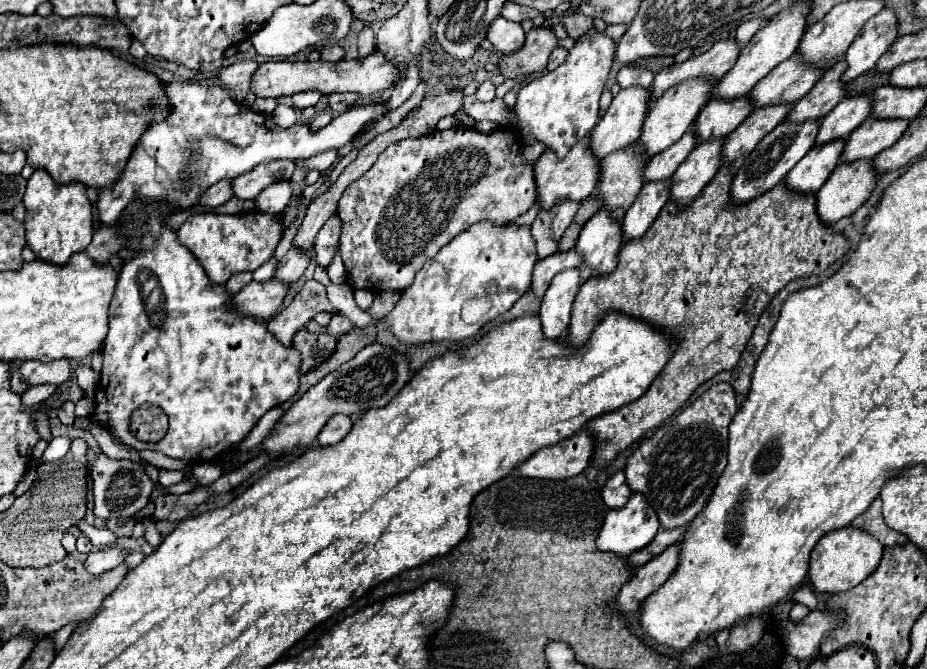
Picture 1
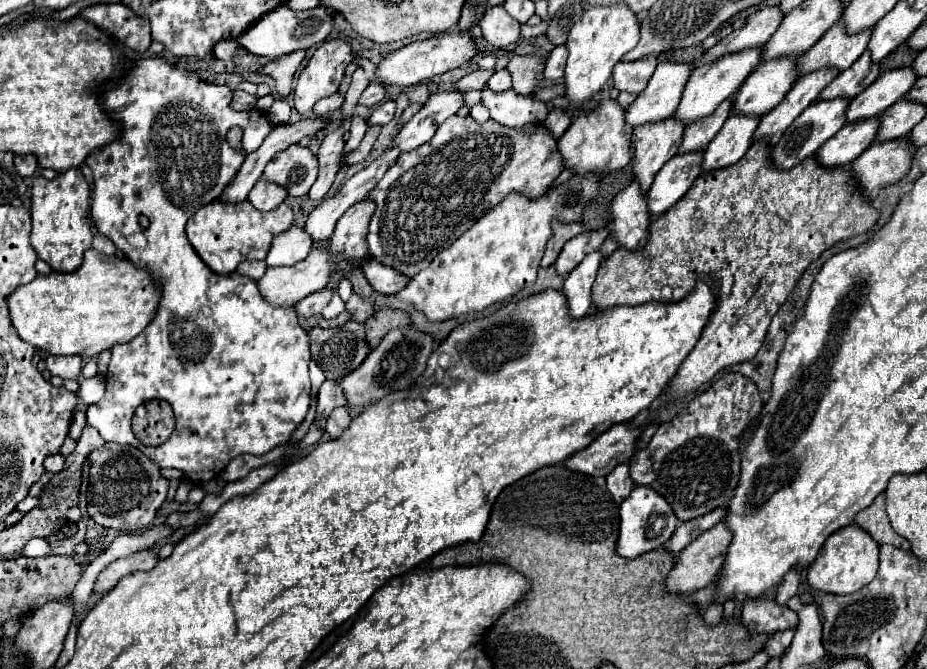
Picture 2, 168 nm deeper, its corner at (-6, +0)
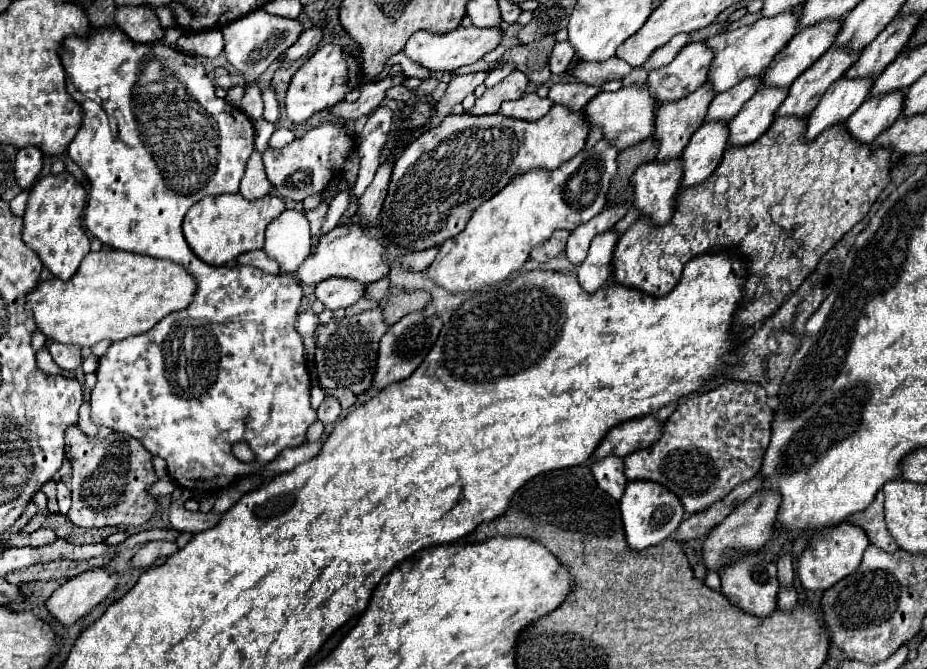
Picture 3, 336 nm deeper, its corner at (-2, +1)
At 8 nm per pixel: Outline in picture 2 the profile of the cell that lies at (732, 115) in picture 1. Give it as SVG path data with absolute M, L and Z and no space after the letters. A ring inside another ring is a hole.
M795 59L761 63L733 97L733 113L765 115L775 109L795 83Z

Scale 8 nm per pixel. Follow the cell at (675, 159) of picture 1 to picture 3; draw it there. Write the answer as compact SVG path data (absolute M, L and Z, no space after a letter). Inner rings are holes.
M747 78L739 82L739 86L733 86L731 90L717 94L709 104L703 122L729 122L755 92L755 78Z

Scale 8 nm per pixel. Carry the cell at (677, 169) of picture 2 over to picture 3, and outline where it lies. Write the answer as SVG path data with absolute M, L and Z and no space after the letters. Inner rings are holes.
M701 124L679 156L683 170L679 188L685 190L707 180L713 174L715 166L721 162L725 148L727 148L727 124L723 126Z

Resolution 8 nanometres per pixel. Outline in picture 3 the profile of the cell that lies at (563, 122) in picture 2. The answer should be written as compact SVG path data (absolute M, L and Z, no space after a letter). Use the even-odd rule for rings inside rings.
M569 82L553 84L549 88L549 100L553 104L561 104L569 108L571 112L579 112L591 100L591 96L595 96L599 90L601 88L587 86L587 84L569 84Z

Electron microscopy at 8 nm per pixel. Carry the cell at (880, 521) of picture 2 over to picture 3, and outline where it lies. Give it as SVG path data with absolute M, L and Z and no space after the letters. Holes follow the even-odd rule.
M881 490L877 492L875 500L863 512L849 516L849 522L863 528L865 534L869 536L869 542L879 546L881 550L887 550L887 552L899 550L899 546L895 544L895 540L887 532L887 526L883 520L883 492Z

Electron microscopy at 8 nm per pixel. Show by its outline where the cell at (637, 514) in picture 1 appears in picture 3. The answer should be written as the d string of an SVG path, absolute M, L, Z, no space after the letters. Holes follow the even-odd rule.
M635 480L627 484L625 494L619 500L619 508L625 526L625 540L633 552L641 552L649 546L667 540L679 528L685 514L681 502L669 490L665 490L655 482L643 482L643 480Z

